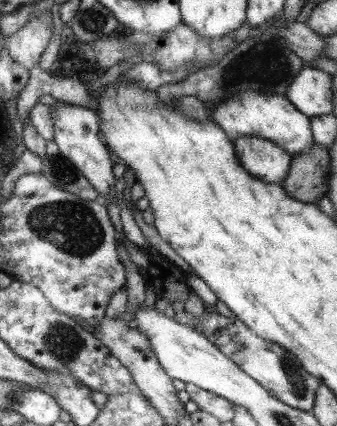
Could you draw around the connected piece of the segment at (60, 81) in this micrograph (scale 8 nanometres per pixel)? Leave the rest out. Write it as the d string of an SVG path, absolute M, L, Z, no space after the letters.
M38 62L29 70L28 82L17 98L18 116L23 121L22 124L26 122L31 108L42 94L51 94L55 100L92 111L100 109L98 100L89 97L81 77L76 74L60 73L56 70L47 72L41 68Z

